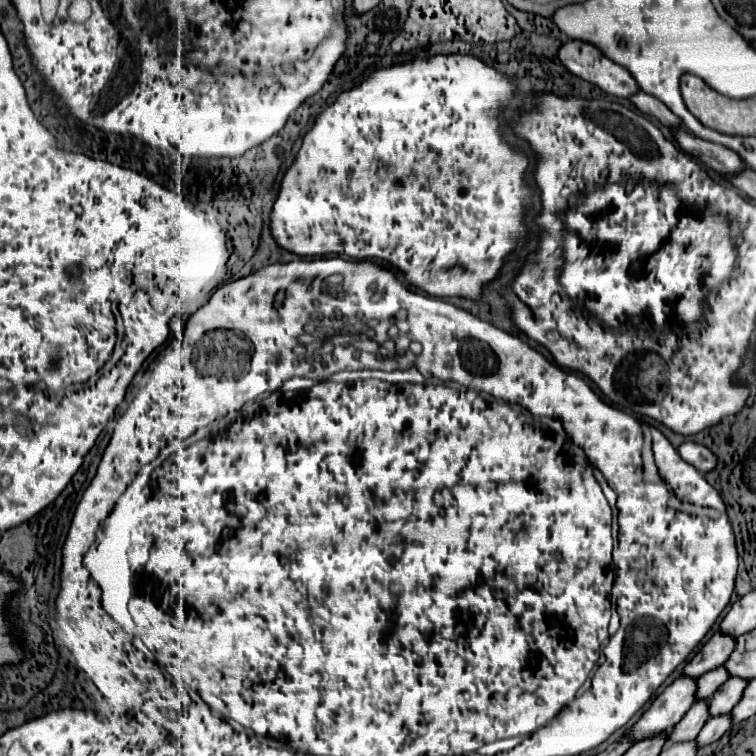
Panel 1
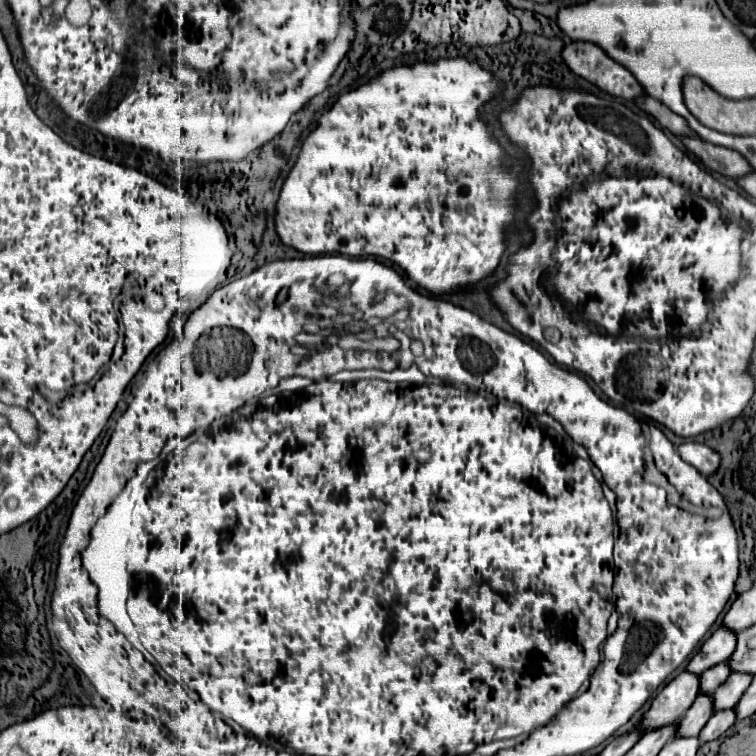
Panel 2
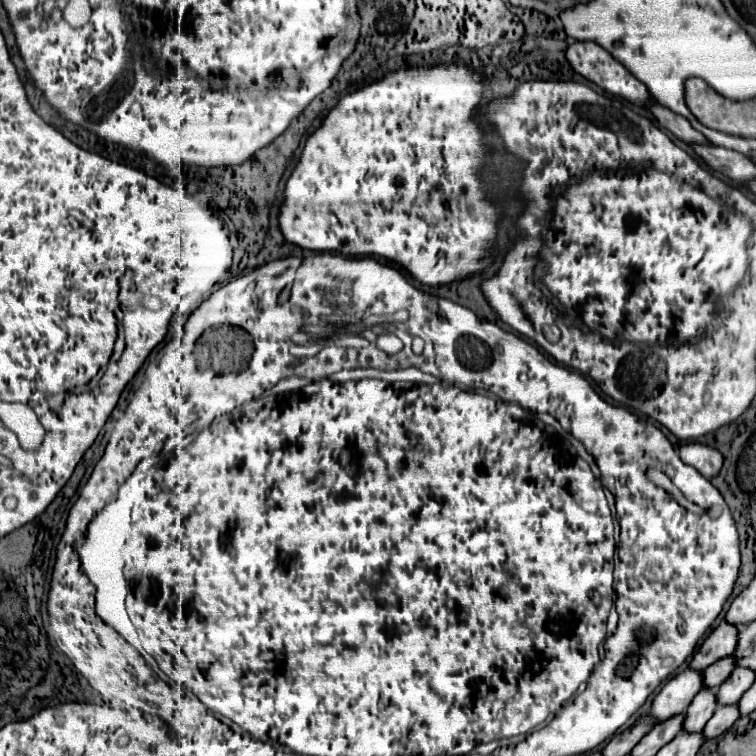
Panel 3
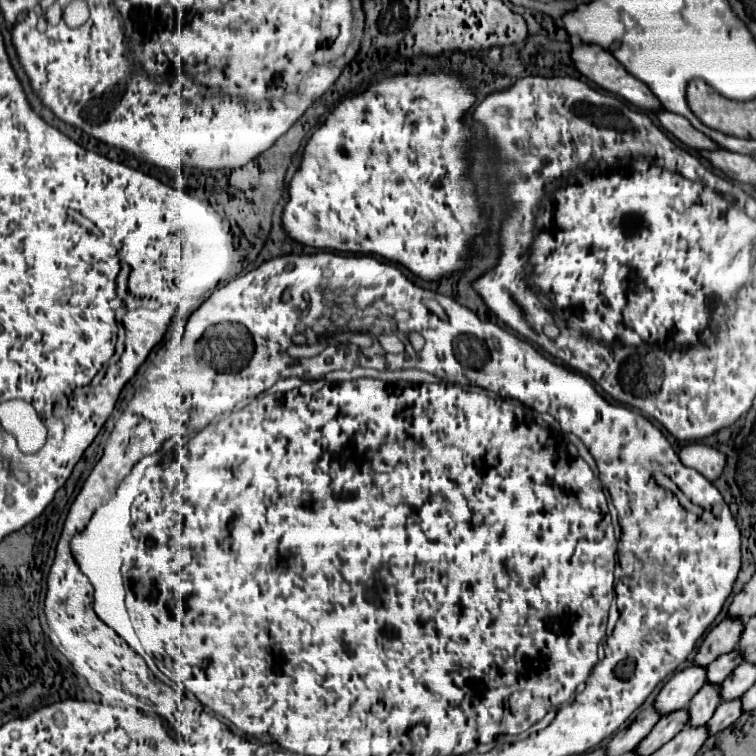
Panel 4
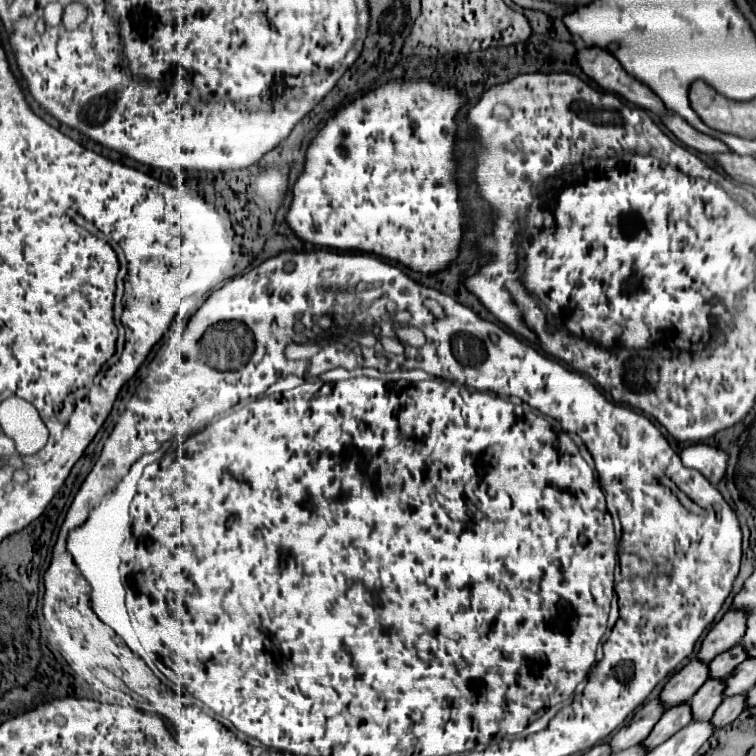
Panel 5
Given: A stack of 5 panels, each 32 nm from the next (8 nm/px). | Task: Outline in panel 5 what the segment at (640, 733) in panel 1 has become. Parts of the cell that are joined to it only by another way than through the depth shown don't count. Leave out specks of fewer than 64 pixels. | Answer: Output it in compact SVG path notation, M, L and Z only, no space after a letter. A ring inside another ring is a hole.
M698 660L688 662L662 688L660 702L664 704L664 710L670 710L674 706L690 702L690 698L696 694L696 690L706 680L708 680L708 664L700 664Z

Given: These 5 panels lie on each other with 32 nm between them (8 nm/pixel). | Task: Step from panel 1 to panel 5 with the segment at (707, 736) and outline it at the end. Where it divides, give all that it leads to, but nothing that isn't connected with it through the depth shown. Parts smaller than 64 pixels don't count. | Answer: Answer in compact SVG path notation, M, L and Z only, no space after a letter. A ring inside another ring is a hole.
M732 696L728 700L722 700L722 704L716 708L710 724L714 728L724 728L730 722L734 722L742 710L744 710L744 696Z

